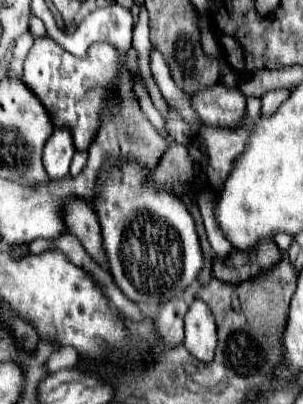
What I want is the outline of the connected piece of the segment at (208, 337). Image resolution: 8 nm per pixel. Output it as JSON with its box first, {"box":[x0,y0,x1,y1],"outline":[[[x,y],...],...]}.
{"box":[185,299,217,363],"outline":[[[195,299],[185,315],[185,343],[193,359],[201,363],[211,363],[217,347],[217,329],[209,307]]]}

